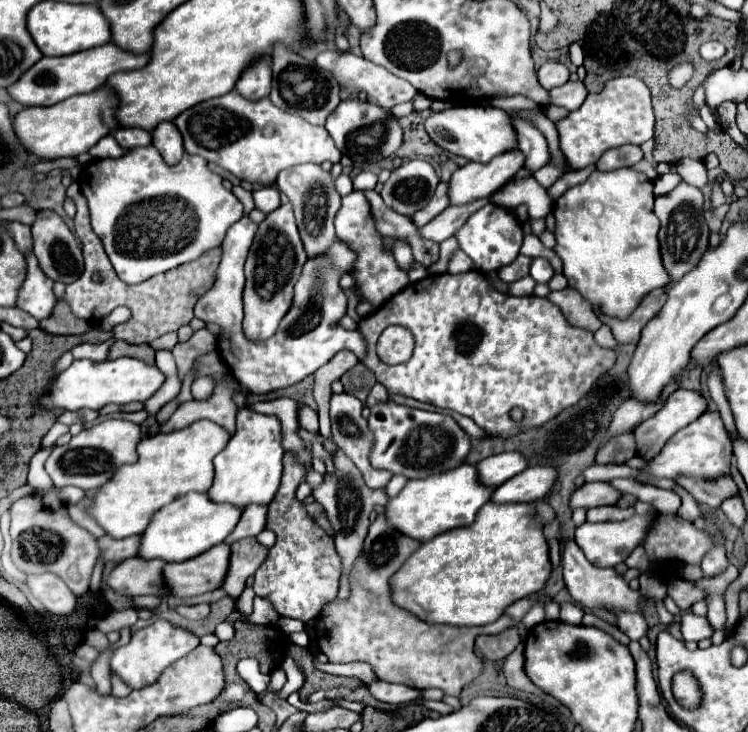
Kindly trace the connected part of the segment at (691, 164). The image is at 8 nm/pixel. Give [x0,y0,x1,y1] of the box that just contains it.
[676,158,708,188]

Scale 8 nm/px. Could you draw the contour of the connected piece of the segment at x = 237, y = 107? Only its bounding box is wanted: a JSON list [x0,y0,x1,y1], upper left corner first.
[174,90,342,186]

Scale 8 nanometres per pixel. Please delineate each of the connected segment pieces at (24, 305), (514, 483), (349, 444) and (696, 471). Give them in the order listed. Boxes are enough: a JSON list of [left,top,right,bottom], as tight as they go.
[[16,252,56,320],[492,466,558,504],[330,392,392,488],[646,412,732,478]]

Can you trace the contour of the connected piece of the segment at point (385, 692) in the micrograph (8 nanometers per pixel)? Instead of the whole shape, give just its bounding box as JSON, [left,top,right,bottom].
[368,680,420,704]

